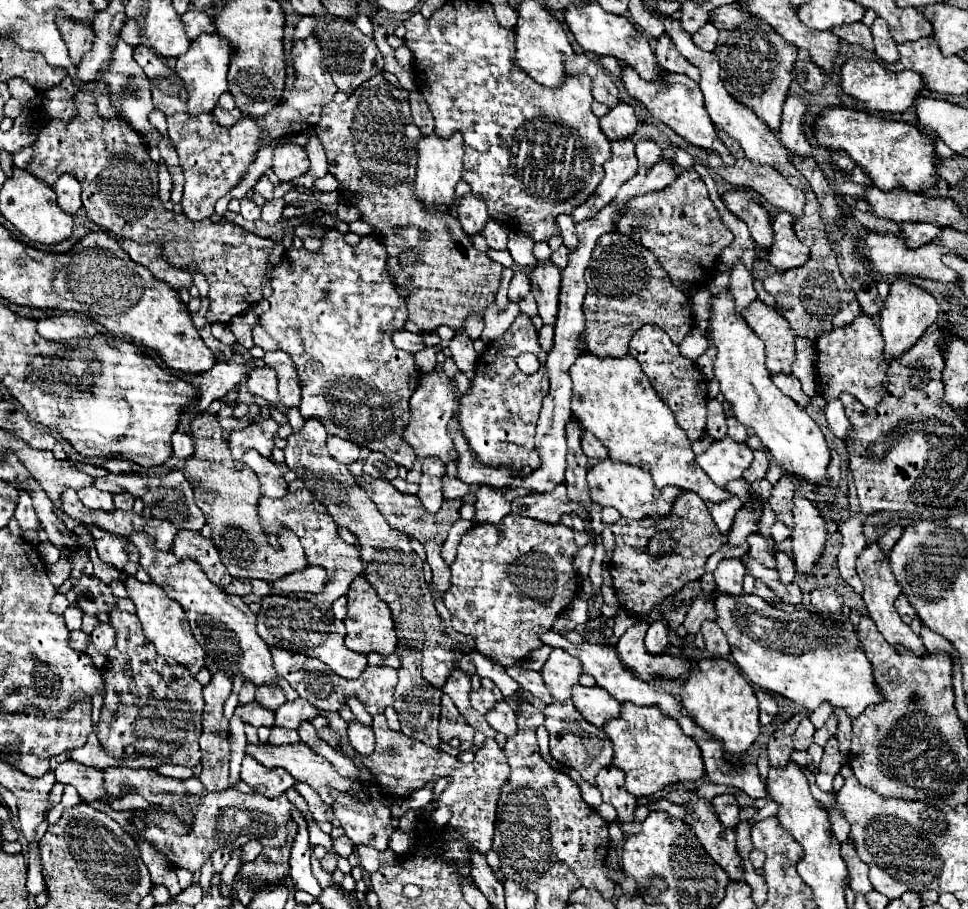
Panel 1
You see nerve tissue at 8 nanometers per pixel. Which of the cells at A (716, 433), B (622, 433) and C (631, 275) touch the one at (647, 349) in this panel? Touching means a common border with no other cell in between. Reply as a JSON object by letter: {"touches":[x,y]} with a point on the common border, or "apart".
{"A":{"touches":[706,417]},"B":{"touches":[658,396]},"C":{"touches":[660,328]}}

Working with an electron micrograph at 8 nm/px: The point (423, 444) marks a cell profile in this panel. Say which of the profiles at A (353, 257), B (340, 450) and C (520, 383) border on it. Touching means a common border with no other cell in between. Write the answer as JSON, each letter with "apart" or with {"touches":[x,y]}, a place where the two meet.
{"A":{"touches":[408,420]},"B":"apart","C":{"touches":[456,403]}}

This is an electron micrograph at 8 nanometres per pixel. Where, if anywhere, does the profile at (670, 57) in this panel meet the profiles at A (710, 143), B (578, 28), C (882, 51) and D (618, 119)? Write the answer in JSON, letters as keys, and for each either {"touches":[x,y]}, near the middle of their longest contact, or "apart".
{"A":{"touches":[682,74]},"B":{"touches":[658,61]},"C":"apart","D":"apart"}

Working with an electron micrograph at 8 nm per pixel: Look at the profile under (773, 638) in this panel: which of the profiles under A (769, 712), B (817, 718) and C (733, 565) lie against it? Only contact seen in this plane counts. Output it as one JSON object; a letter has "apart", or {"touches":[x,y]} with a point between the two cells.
{"A":{"touches":[768,691]},"B":{"touches":[823,703]},"C":{"touches":[731,594]}}

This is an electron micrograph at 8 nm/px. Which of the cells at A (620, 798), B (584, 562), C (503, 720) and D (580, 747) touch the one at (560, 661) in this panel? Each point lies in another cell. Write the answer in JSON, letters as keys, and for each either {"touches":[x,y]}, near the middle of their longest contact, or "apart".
{"A":"apart","B":"apart","C":"apart","D":{"touches":[561,700]}}

